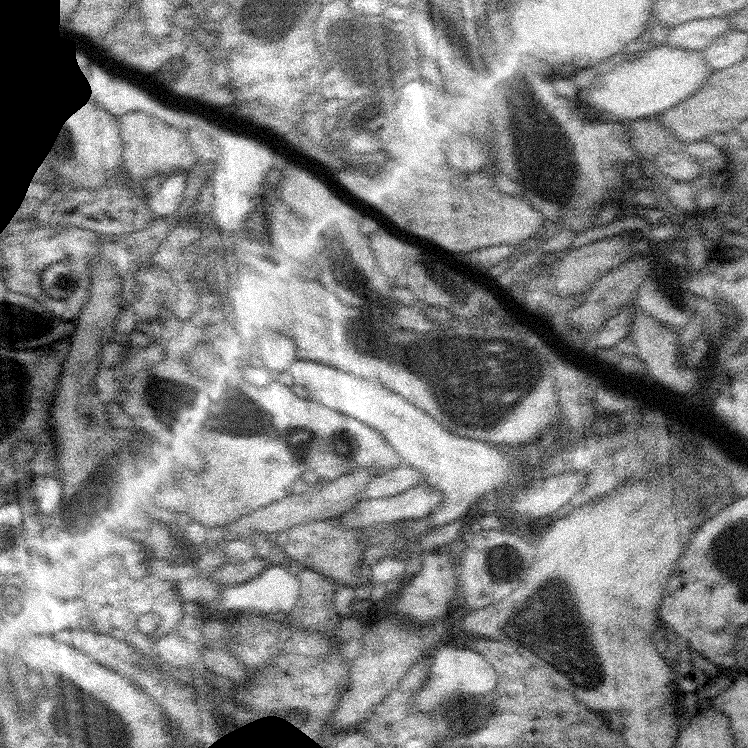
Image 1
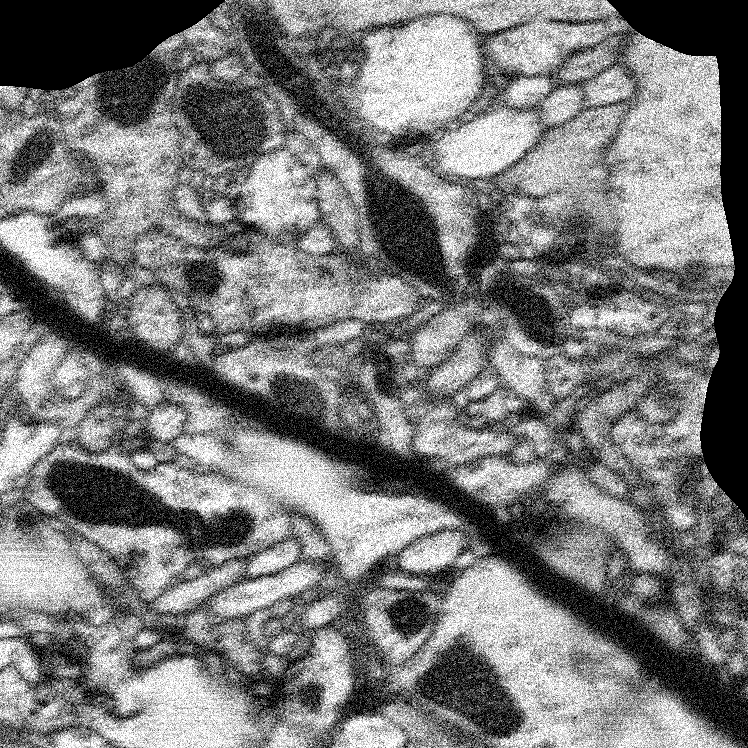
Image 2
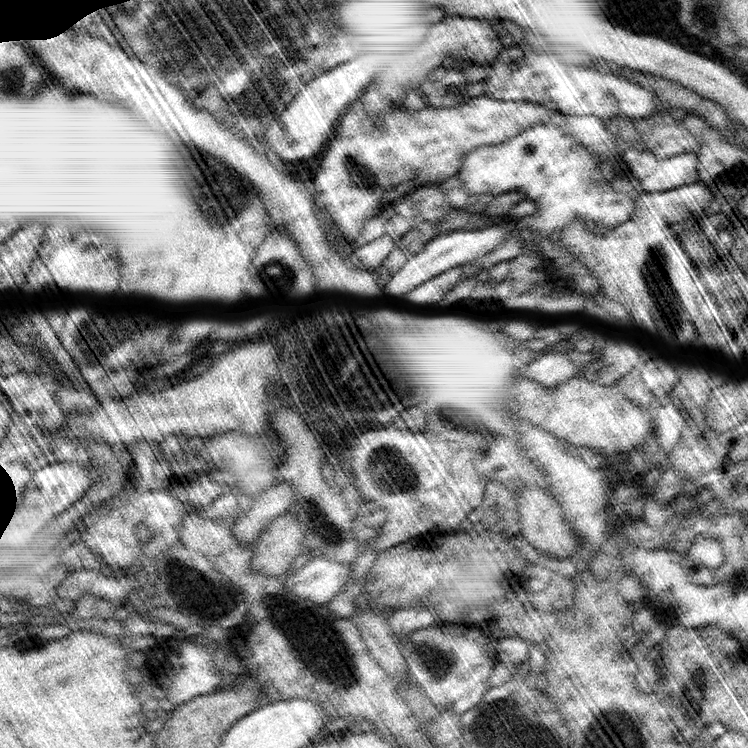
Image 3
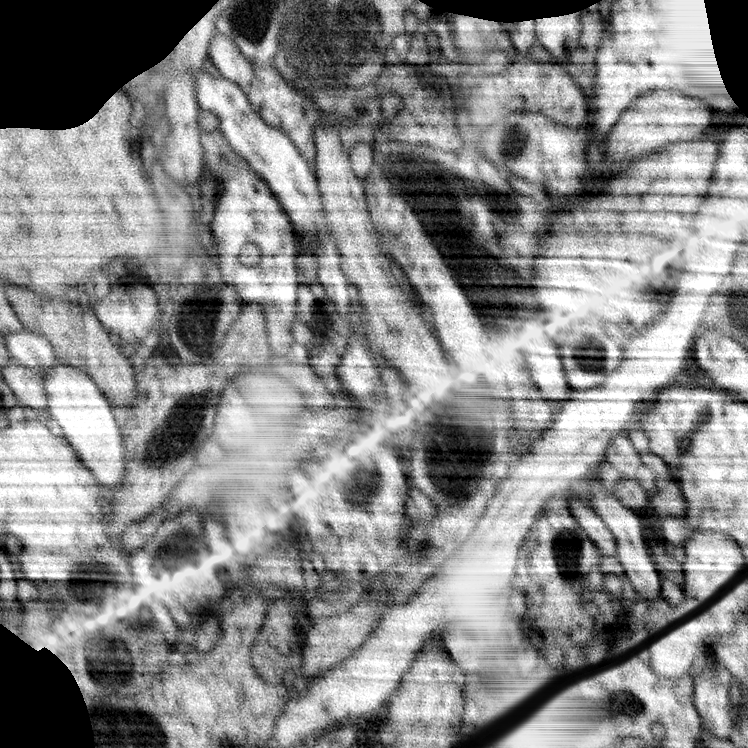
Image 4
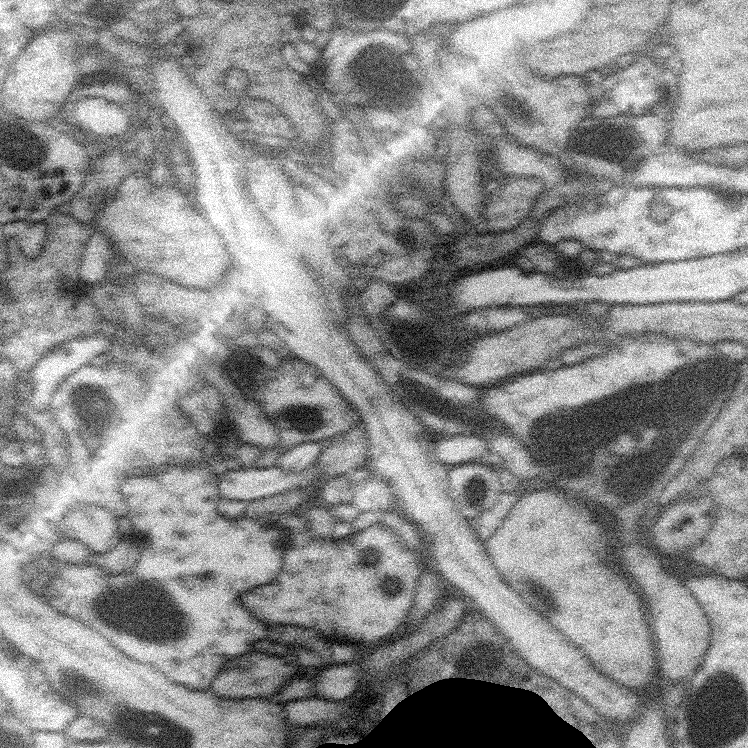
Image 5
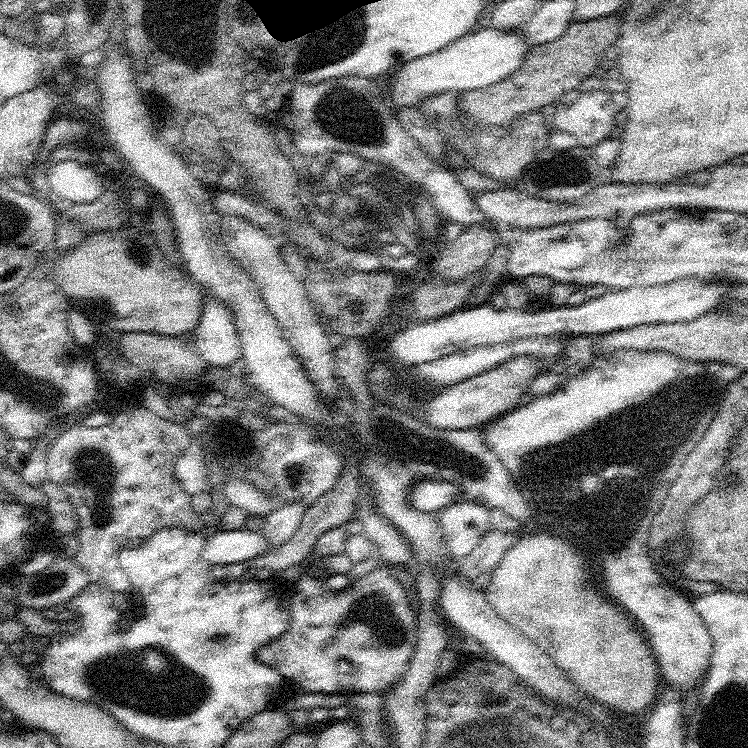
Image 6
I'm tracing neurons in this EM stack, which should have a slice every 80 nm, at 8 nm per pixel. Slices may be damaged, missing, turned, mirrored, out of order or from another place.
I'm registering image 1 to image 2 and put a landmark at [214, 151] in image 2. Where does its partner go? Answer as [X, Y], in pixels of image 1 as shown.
[355, 82]

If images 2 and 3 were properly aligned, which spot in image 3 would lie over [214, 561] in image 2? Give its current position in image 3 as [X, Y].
[476, 287]

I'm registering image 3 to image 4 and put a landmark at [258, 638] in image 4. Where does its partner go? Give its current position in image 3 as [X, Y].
[524, 595]

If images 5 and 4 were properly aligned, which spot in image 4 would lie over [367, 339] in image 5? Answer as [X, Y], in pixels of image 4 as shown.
[472, 504]

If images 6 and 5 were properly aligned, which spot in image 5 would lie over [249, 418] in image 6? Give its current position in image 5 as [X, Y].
[267, 358]

